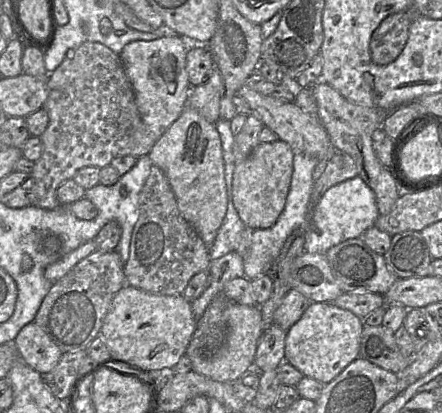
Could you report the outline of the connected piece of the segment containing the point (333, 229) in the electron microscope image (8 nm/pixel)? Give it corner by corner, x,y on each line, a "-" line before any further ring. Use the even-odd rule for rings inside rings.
295,152
294,168
290,190
284,210
272,227
253,230
248,253
243,256
244,277
253,280
270,274
287,238
296,230
305,231
304,252
325,254
331,247
348,239
359,238
379,217
373,190
360,176
348,179
330,187
315,207
311,205
314,185
312,174
319,160
309,155

